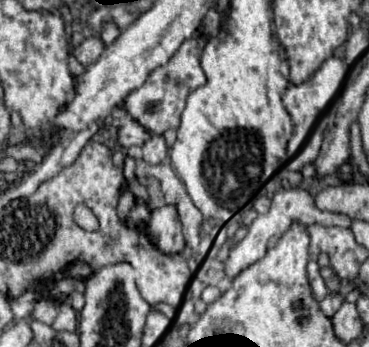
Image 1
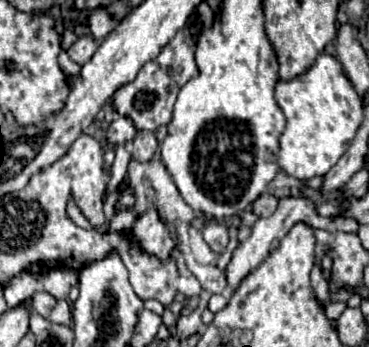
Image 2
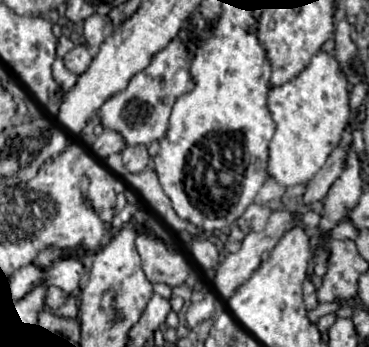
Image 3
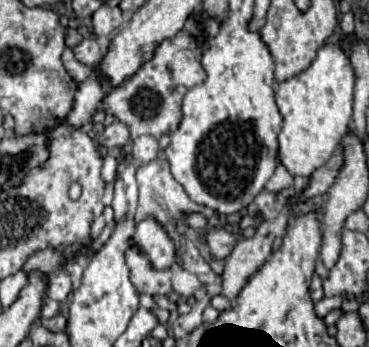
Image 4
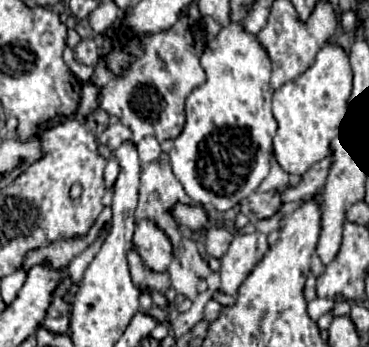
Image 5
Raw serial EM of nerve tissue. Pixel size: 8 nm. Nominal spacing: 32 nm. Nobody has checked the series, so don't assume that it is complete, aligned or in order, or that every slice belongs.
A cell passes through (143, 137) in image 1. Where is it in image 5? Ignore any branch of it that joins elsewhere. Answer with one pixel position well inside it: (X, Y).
(119, 133)

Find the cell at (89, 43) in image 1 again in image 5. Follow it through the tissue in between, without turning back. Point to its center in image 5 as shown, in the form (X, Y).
(87, 53)

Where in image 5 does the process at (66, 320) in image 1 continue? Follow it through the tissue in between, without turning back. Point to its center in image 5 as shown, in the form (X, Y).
(61, 326)

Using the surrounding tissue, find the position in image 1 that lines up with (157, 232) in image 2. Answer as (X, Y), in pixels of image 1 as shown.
(167, 232)

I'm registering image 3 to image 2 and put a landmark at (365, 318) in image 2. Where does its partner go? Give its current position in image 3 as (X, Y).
(357, 327)

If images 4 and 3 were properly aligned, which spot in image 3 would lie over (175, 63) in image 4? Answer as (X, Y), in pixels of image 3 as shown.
(167, 71)

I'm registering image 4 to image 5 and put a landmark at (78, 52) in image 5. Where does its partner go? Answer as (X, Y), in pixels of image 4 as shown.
(79, 53)

